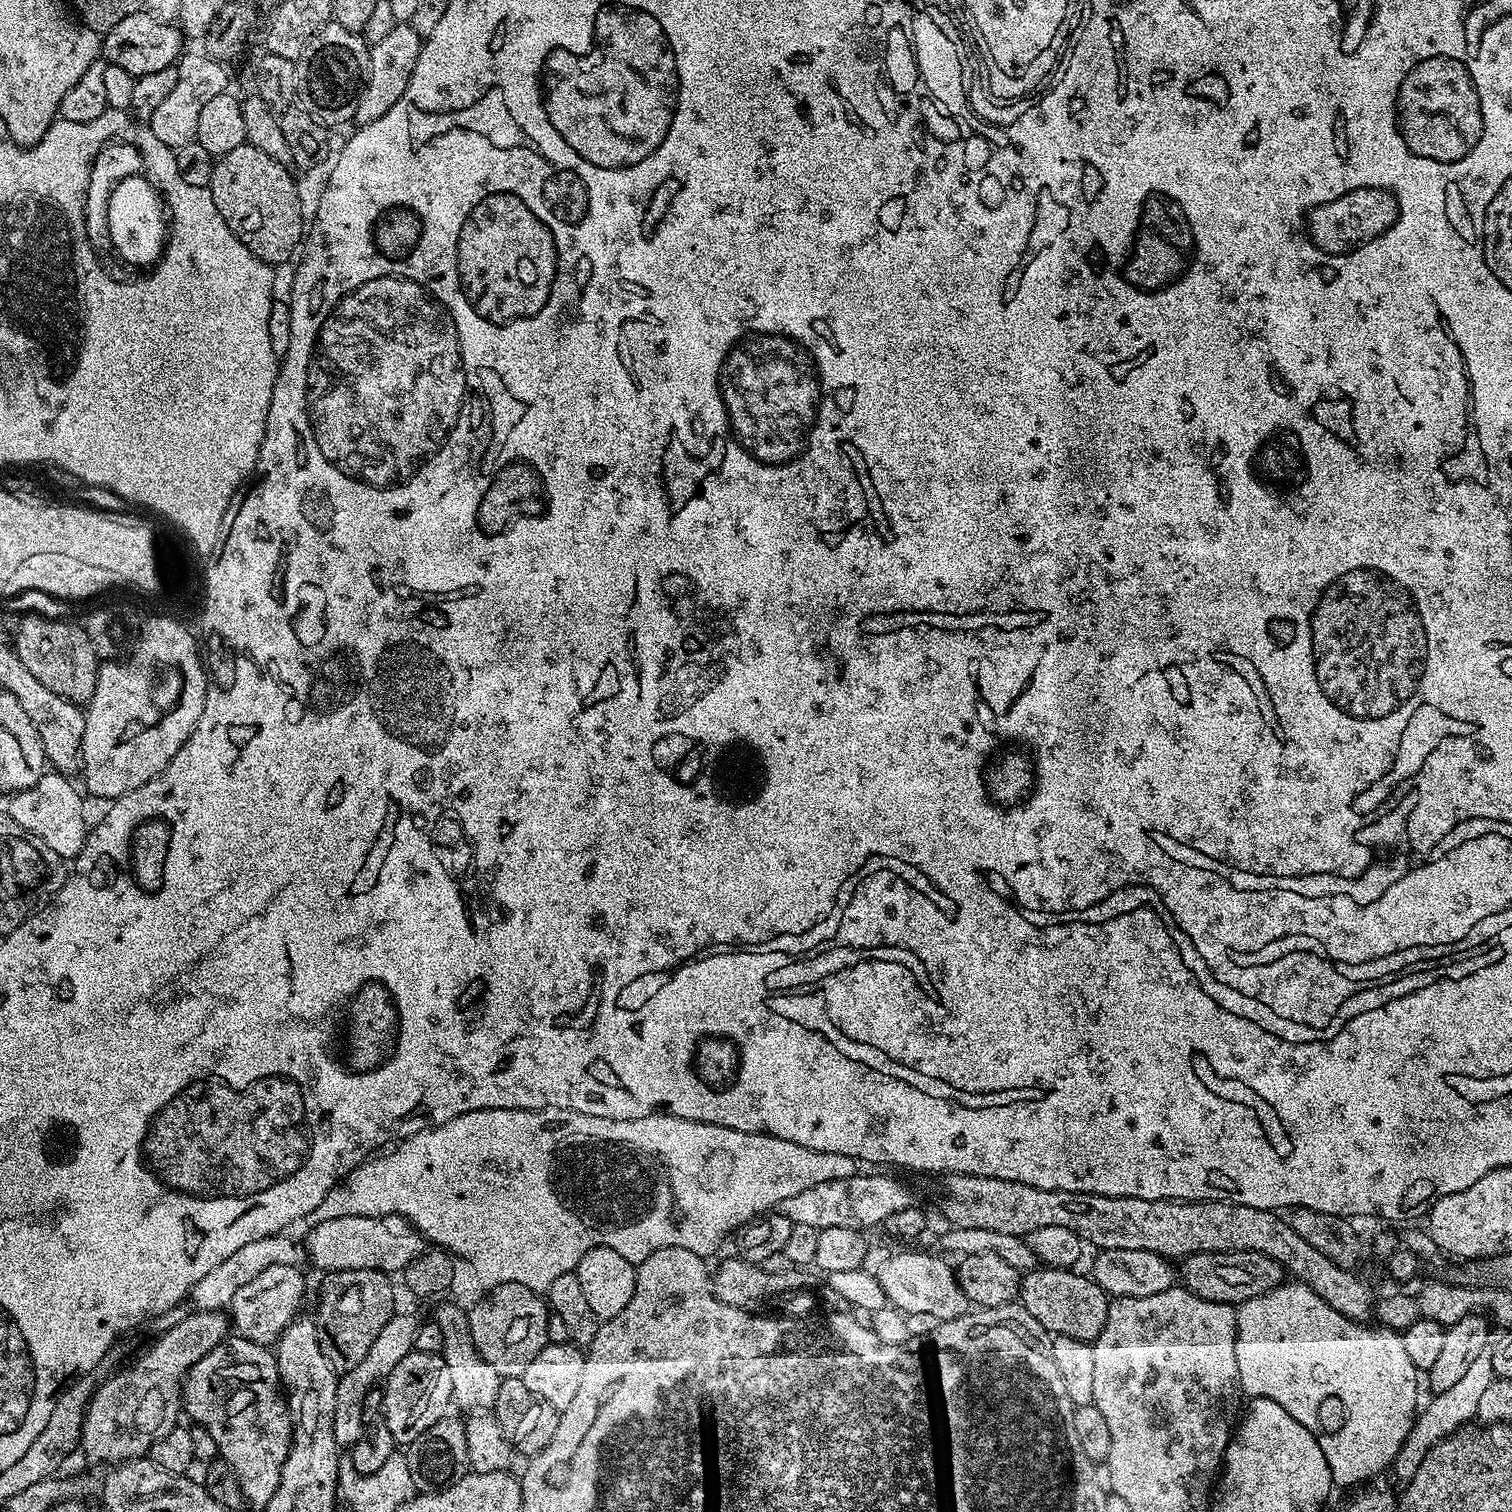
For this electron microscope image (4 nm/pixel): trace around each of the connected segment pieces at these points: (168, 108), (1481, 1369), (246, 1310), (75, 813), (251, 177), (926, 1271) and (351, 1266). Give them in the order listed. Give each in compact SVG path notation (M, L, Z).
M181 55L178 61L178 82L174 82L174 90L170 90L158 110L150 118L152 133L166 142L166 146L177 149L193 143L198 130L198 117L202 114L202 106L210 102L210 98L218 98L218 94L229 91L228 72L221 61L208 56Z
M1485 1351L1471 1363L1467 1373L1456 1385L1450 1386L1450 1390L1435 1393L1431 1397L1433 1400L1425 1408L1423 1405L1419 1409L1416 1421L1412 1423L1410 1434L1404 1437L1404 1444L1394 1461L1394 1469L1396 1468L1397 1474L1401 1476L1401 1481L1411 1480L1418 1470L1418 1466L1422 1466L1422 1458L1426 1458L1426 1454L1438 1441L1445 1440L1451 1432L1457 1432L1458 1429L1465 1427L1475 1417L1478 1401L1486 1391L1486 1386L1490 1386L1493 1379L1492 1358Z
M297 1265L268 1266L250 1282L246 1282L228 1305L233 1329L245 1340L254 1341L255 1344L273 1345L299 1313L297 1307L306 1290L300 1270Z
M55 770L45 771L34 786L15 793L8 804L8 816L17 824L20 832L28 832L34 838L42 838L54 854L58 854L66 862L75 861L88 841L90 820L84 817L84 800L81 789L71 784L69 777Z
M245 142L235 147L226 155L217 157L214 172L211 174L209 188L214 206L225 219L235 236L251 250L256 257L262 258L266 263L279 266L286 261L299 247L304 236L302 230L302 204L298 188L288 172L287 165L274 161L268 154L263 154L252 144Z
M924 1252L891 1253L876 1277L889 1303L905 1315L929 1313L942 1322L954 1322L969 1311L970 1305L956 1280L953 1265L936 1256Z
M343 1216L309 1227L306 1256L325 1273L373 1268L389 1274L403 1273L426 1250L424 1235L404 1216Z

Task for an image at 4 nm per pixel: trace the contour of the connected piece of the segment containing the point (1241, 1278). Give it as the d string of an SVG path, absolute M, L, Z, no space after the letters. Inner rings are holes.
M1199 1252L1183 1257L1181 1264L1184 1265L1179 1265L1178 1276L1183 1287L1198 1298L1233 1306L1281 1287L1286 1280L1285 1268L1261 1252Z

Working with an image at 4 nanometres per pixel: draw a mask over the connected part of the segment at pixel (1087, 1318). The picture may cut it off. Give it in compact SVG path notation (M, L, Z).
M1047 1266L1034 1268L1021 1277L1018 1300L1031 1317L1038 1319L1039 1324L1051 1335L1078 1338L1079 1341L1094 1342L1105 1326L1110 1298L1089 1275L1076 1274L1073 1269L1060 1269Z

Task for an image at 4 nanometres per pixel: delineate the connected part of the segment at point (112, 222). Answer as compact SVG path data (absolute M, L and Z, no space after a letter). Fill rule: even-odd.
M125 177L118 182L108 200L108 232L111 249L132 266L155 265L166 247L168 216L163 197L147 177Z

